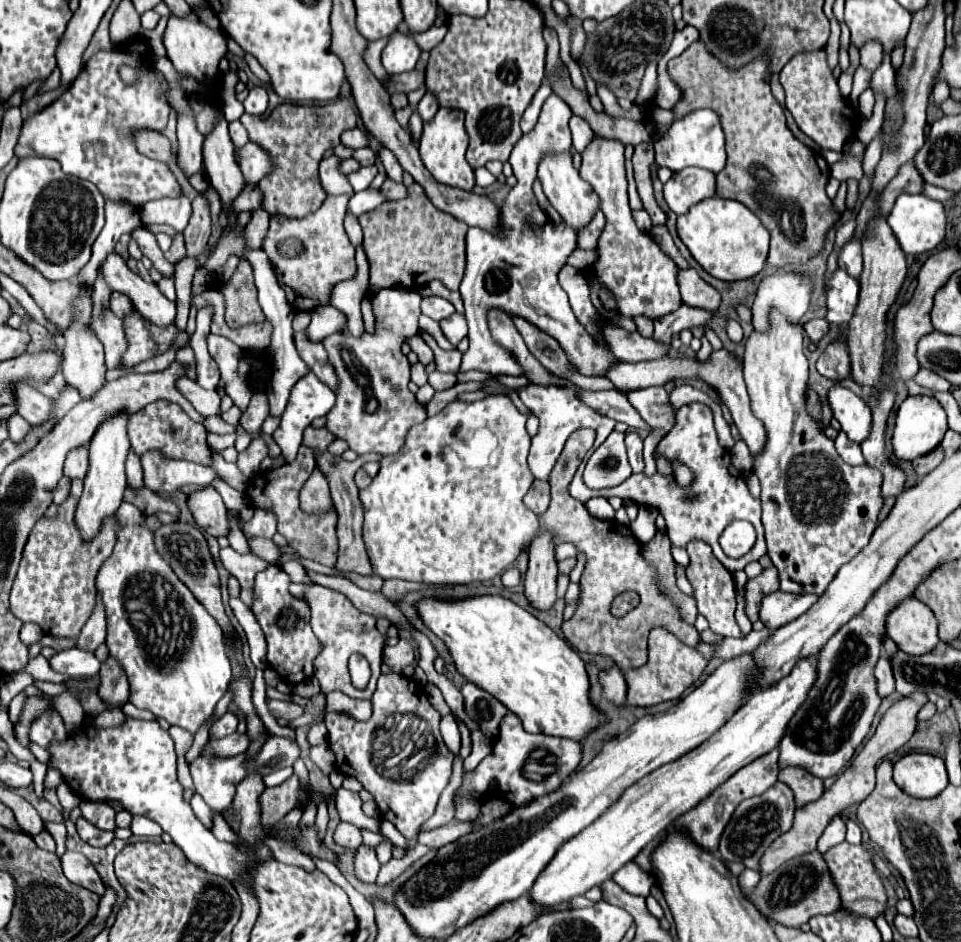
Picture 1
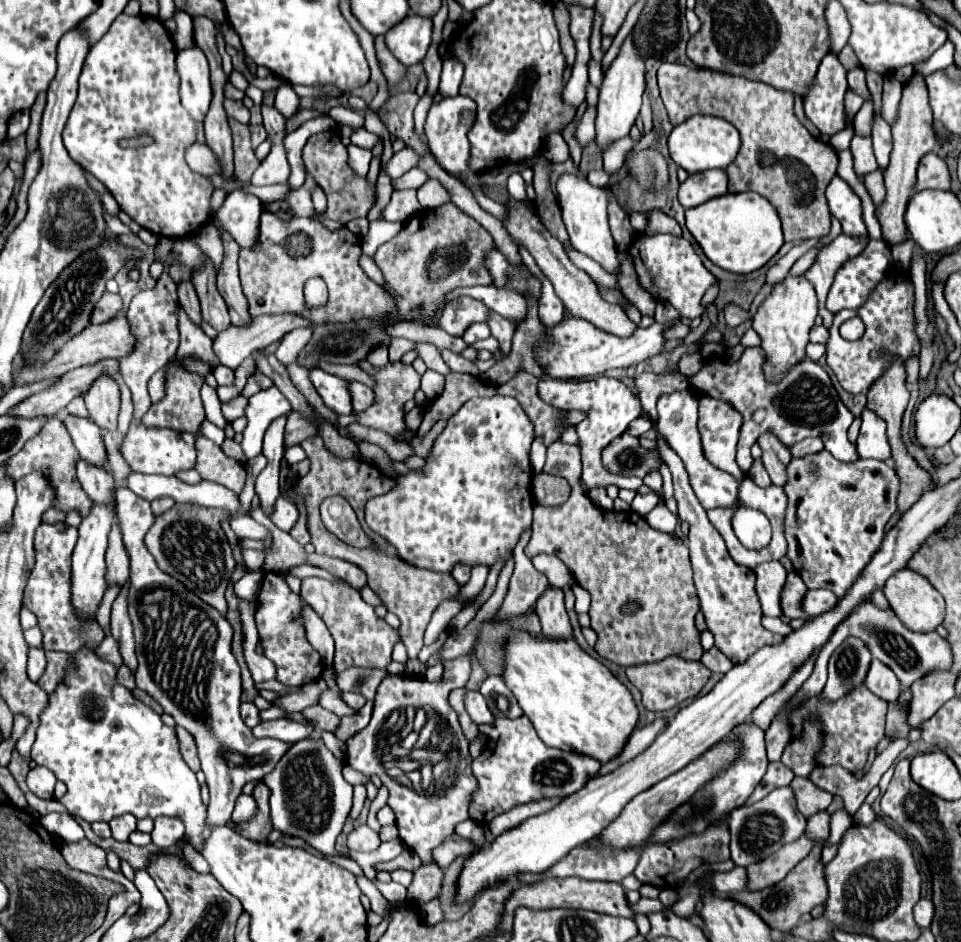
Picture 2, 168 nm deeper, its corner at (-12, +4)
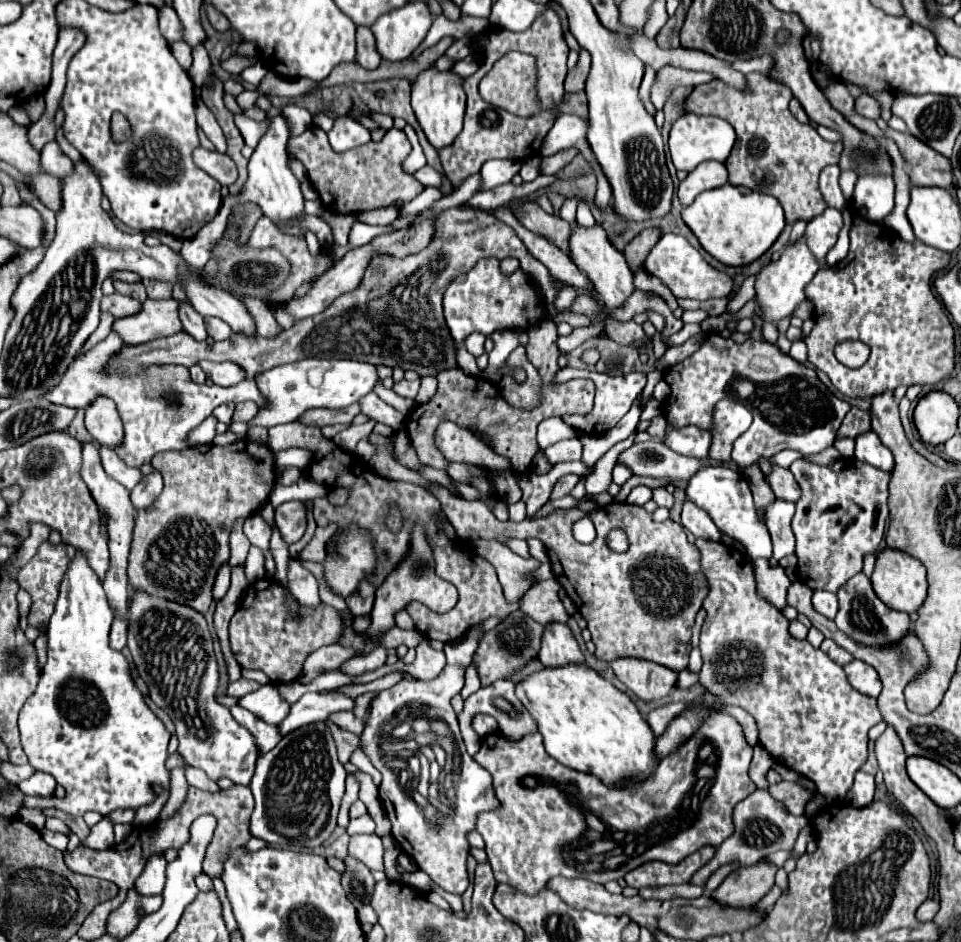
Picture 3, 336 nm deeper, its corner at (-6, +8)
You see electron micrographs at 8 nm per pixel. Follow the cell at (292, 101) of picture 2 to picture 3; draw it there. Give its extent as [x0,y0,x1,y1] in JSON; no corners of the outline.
[282,106,312,136]

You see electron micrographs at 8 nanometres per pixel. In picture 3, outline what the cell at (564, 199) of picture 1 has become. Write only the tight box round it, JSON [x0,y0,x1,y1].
[570,222,636,310]

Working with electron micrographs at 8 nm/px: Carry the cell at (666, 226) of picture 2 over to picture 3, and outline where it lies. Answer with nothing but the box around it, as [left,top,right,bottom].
[624,228,660,272]

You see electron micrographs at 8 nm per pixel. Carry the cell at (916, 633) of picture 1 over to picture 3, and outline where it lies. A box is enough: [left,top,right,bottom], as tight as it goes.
[870,548,926,612]

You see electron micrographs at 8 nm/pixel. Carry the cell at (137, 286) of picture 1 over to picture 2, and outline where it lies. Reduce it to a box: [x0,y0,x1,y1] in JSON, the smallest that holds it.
[176,308,218,368]

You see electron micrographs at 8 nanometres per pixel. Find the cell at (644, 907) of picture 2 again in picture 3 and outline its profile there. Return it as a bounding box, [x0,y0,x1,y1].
[692,790,808,884]

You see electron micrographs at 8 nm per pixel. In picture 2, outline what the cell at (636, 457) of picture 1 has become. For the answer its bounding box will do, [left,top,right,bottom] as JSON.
[644,470,664,498]

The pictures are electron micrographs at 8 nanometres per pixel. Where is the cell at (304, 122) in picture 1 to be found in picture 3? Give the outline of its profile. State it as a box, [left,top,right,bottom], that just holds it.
[286,126,424,214]

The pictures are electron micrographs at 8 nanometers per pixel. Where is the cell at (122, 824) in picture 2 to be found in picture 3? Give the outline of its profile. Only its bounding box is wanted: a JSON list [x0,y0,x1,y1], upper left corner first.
[110,810,136,824]

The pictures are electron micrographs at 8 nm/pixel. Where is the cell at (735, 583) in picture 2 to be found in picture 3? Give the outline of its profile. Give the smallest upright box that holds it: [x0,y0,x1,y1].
[696,538,882,802]

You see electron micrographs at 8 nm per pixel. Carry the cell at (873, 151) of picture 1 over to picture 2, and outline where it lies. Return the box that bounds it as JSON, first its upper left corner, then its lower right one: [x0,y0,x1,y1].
[864,168,884,204]

